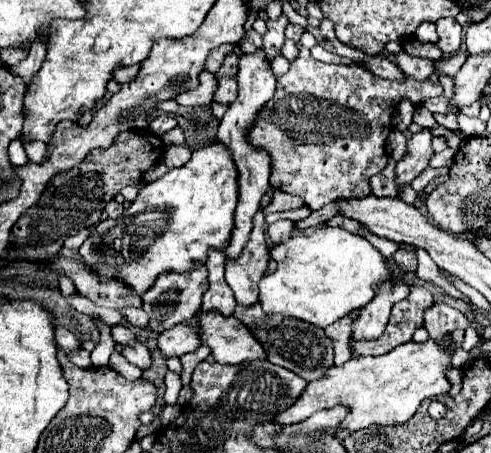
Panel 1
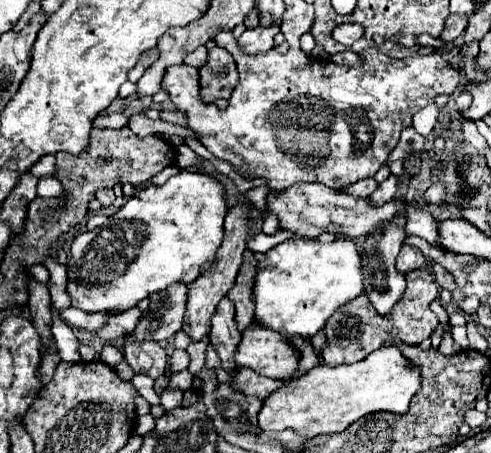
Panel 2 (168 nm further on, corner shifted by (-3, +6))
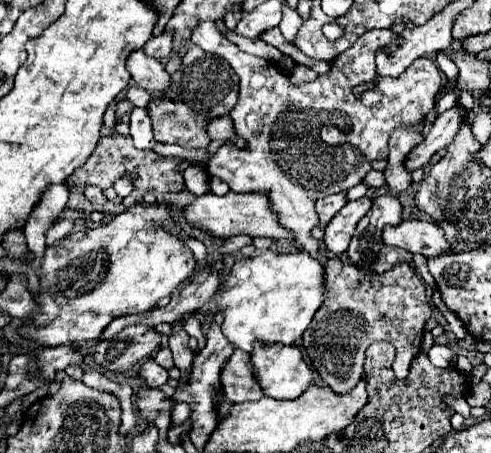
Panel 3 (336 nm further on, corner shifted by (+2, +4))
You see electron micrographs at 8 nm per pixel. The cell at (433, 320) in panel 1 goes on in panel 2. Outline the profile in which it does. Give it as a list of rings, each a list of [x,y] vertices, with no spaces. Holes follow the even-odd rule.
[[[447,322],[443,328],[445,328],[445,332],[443,332],[443,342],[441,342],[441,346],[439,346],[439,352],[441,352],[443,356],[455,356],[461,348],[459,348],[459,344],[453,340],[453,336],[451,336],[453,326]]]

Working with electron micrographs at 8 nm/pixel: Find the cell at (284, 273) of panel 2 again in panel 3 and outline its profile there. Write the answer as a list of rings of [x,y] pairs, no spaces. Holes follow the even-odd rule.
[[[264,250],[260,256],[238,260],[230,268],[230,276],[224,276],[210,302],[194,310],[192,316],[204,324],[208,314],[222,314],[224,336],[236,350],[244,350],[248,354],[252,352],[256,340],[264,346],[290,346],[304,334],[314,318],[314,312],[320,308],[324,300],[324,286],[324,268],[318,260],[298,250],[290,254]]]

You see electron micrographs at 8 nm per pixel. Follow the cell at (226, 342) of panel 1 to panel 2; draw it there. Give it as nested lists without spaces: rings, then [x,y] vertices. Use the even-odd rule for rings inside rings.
[[[253,322],[241,334],[239,350],[235,350],[235,362],[239,366],[253,368],[263,376],[287,380],[295,374],[297,352],[281,334],[255,326]]]

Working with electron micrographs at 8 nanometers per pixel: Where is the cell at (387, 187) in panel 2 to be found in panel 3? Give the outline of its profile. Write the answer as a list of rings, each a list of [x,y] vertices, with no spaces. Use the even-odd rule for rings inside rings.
[[[368,198],[348,202],[326,226],[326,234],[324,234],[326,250],[330,250],[336,256],[344,254],[348,250],[358,220],[370,210],[370,206],[372,202]]]

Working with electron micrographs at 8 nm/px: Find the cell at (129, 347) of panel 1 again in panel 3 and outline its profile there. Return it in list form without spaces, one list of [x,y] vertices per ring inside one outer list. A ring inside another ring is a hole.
[[[148,360],[146,364],[142,364],[140,376],[144,378],[144,382],[150,388],[158,388],[158,386],[166,384],[166,380],[168,380],[168,372],[162,366],[158,366],[154,360]]]

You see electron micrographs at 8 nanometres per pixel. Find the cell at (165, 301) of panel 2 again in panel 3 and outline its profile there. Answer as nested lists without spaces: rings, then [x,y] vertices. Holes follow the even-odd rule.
[[[128,326],[120,334],[102,340],[92,352],[92,360],[110,372],[126,372],[160,344],[160,334],[152,326]]]

